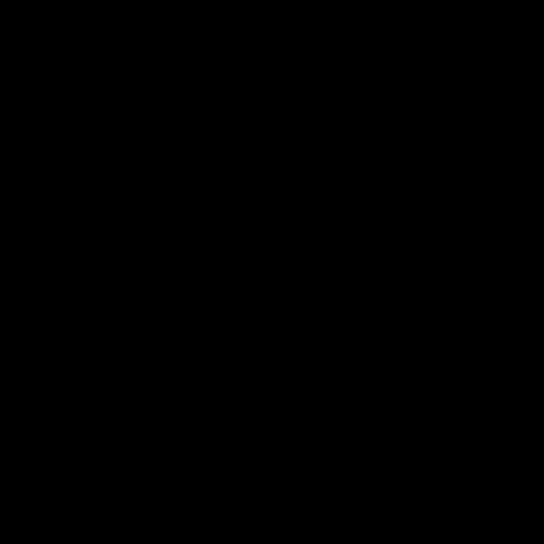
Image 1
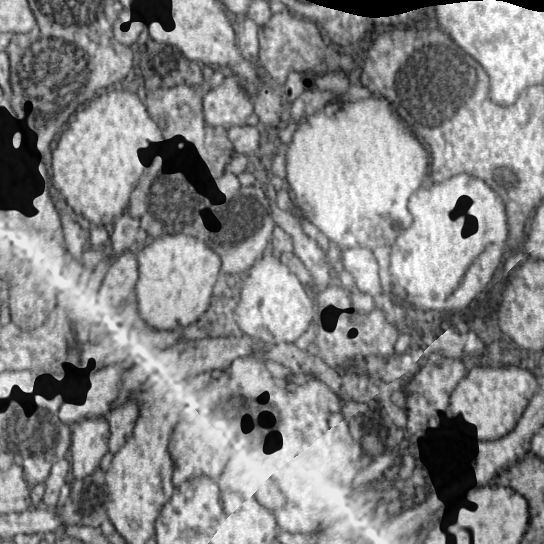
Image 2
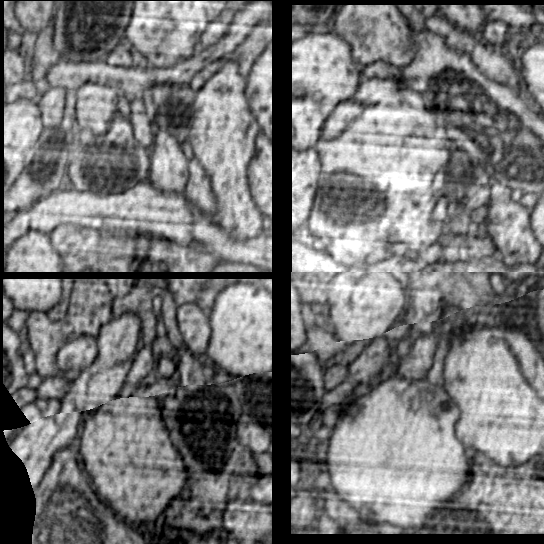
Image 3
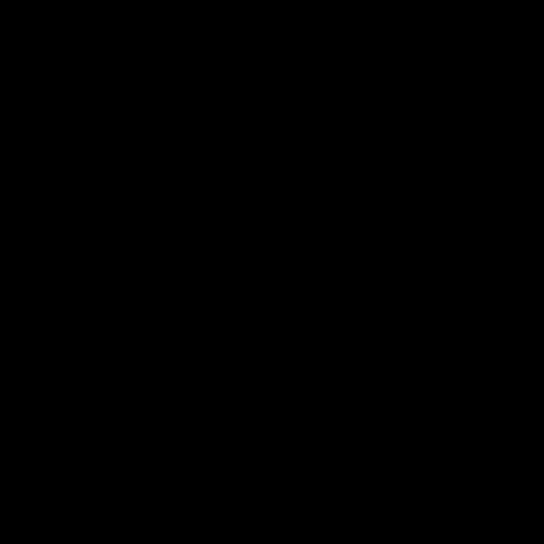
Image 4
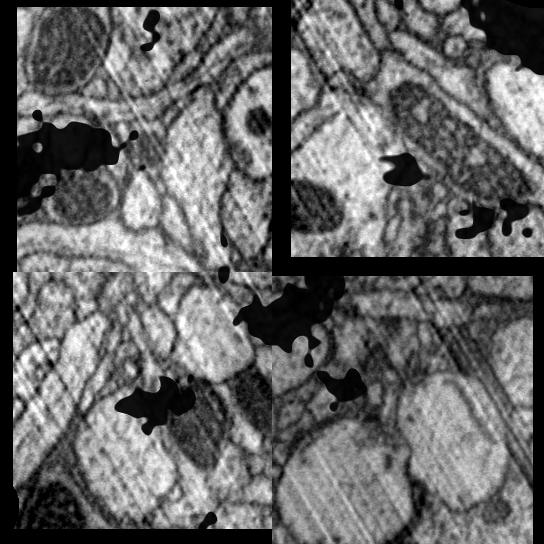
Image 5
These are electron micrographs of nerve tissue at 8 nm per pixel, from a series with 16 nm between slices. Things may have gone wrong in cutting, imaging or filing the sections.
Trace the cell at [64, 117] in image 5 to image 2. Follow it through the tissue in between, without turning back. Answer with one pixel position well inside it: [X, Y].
[7, 493]

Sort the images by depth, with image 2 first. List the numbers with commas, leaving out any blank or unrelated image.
2, 3, 5

